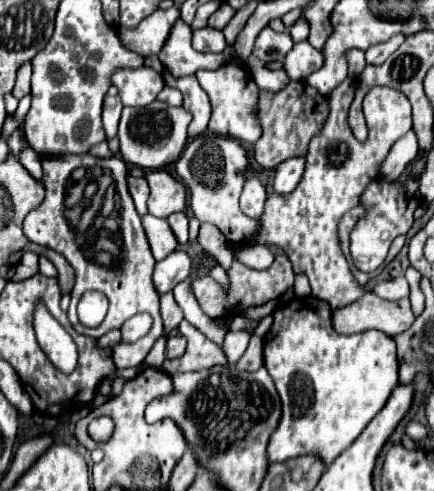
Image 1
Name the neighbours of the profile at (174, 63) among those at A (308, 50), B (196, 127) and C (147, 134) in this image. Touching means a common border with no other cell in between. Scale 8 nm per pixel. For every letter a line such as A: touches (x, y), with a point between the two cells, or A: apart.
A: apart
B: touches (179, 76)
C: apart

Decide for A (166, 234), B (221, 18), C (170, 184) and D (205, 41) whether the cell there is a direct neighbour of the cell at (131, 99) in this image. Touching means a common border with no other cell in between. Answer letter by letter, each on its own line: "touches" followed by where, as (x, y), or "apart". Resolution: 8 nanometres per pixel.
A: apart
B: apart
C: apart
D: apart

